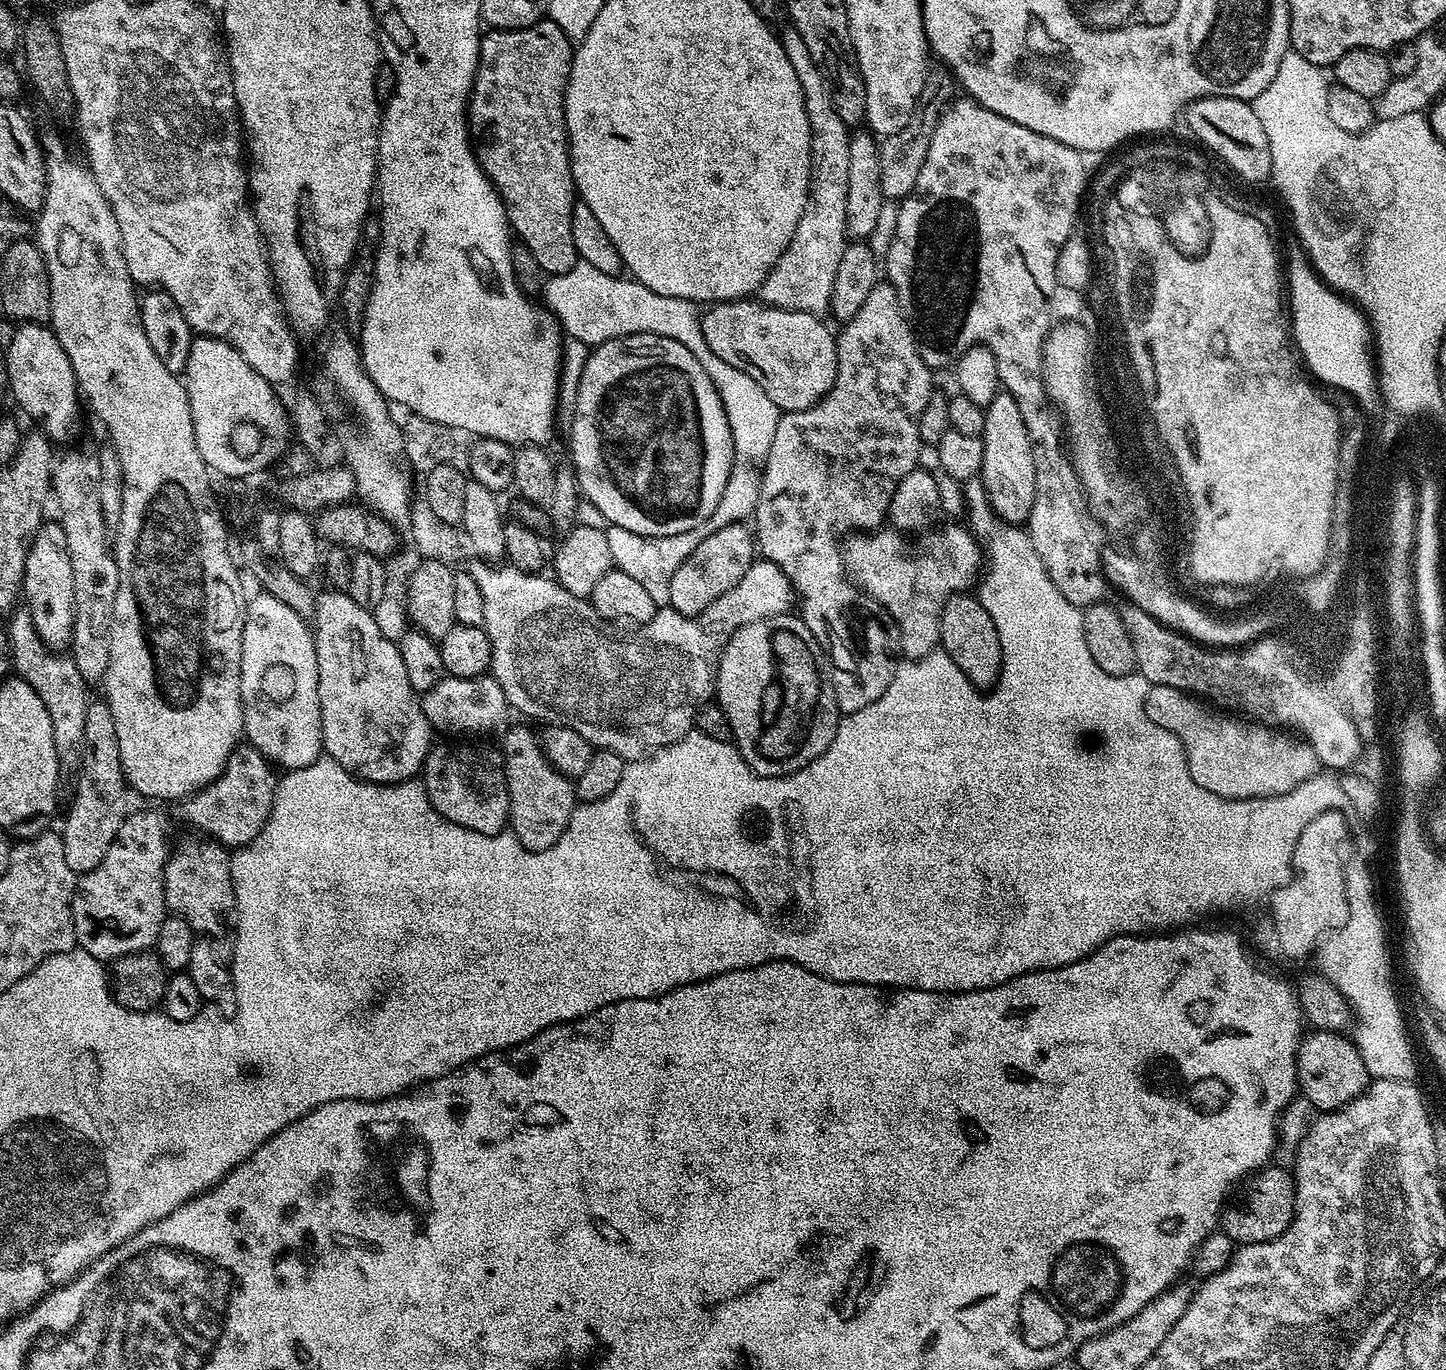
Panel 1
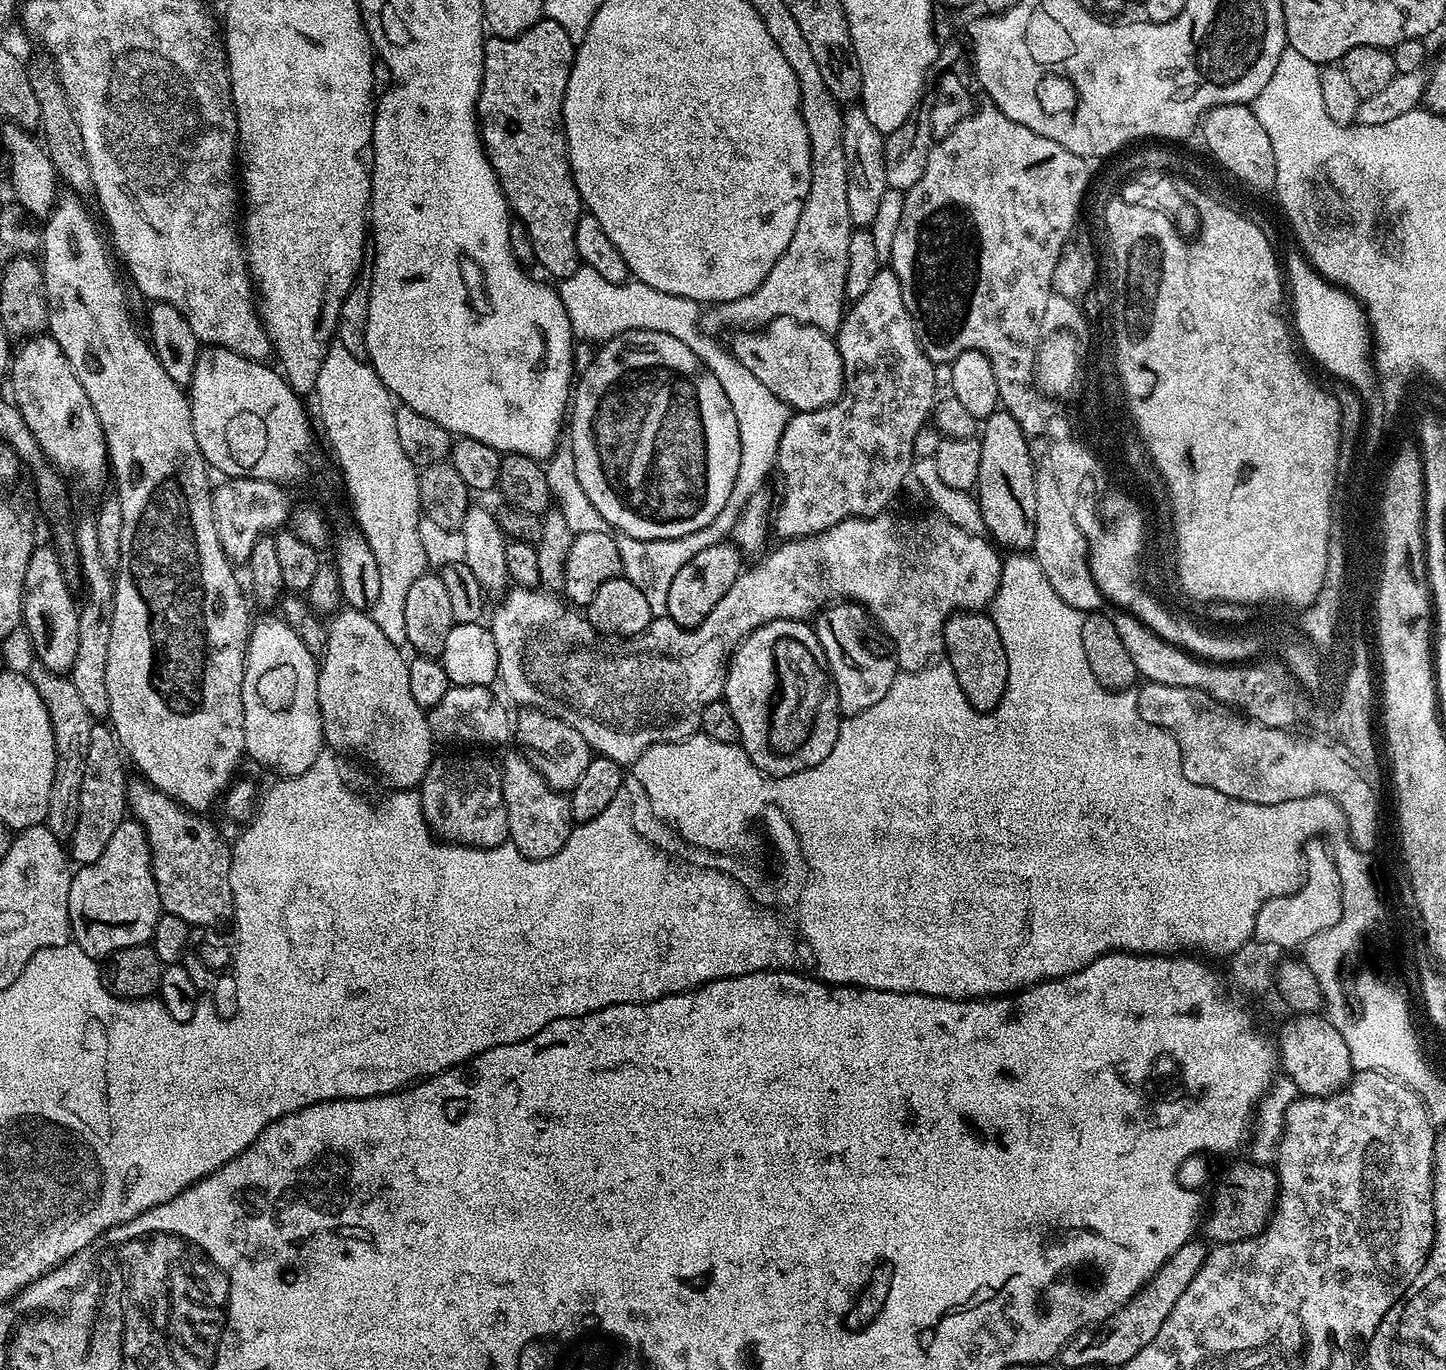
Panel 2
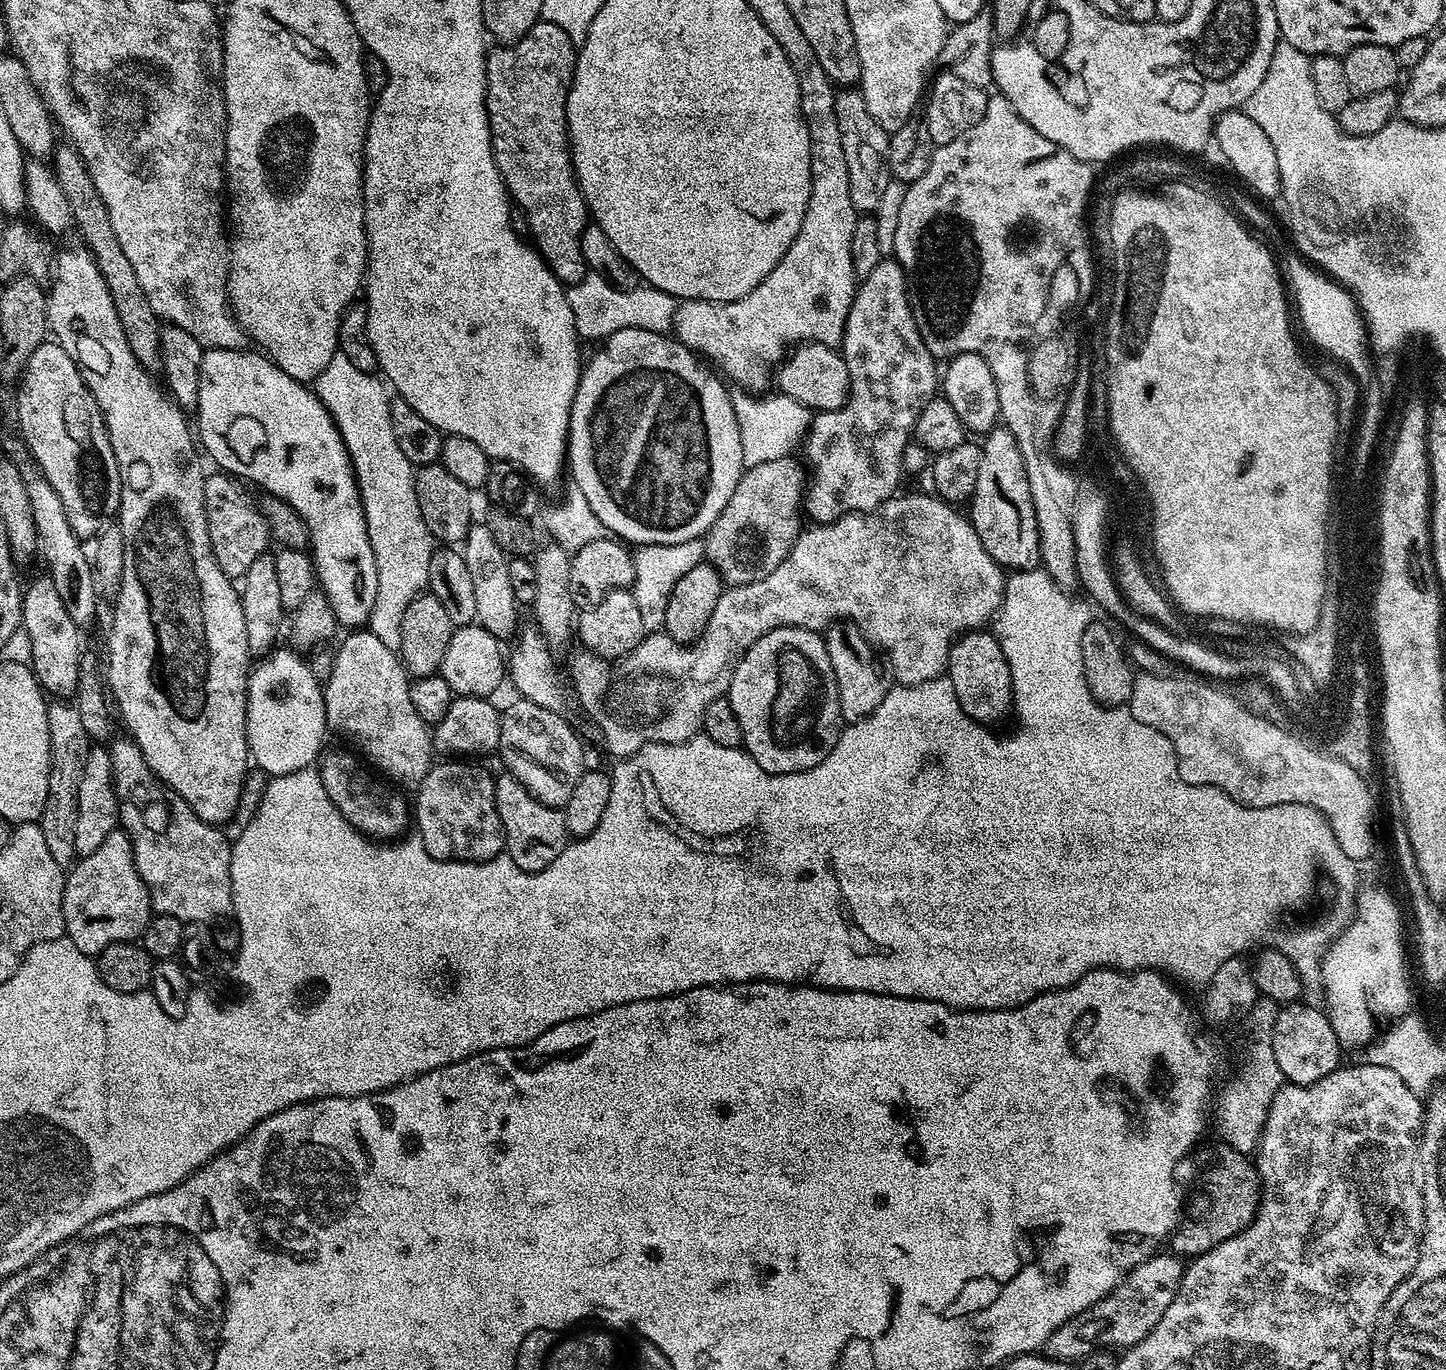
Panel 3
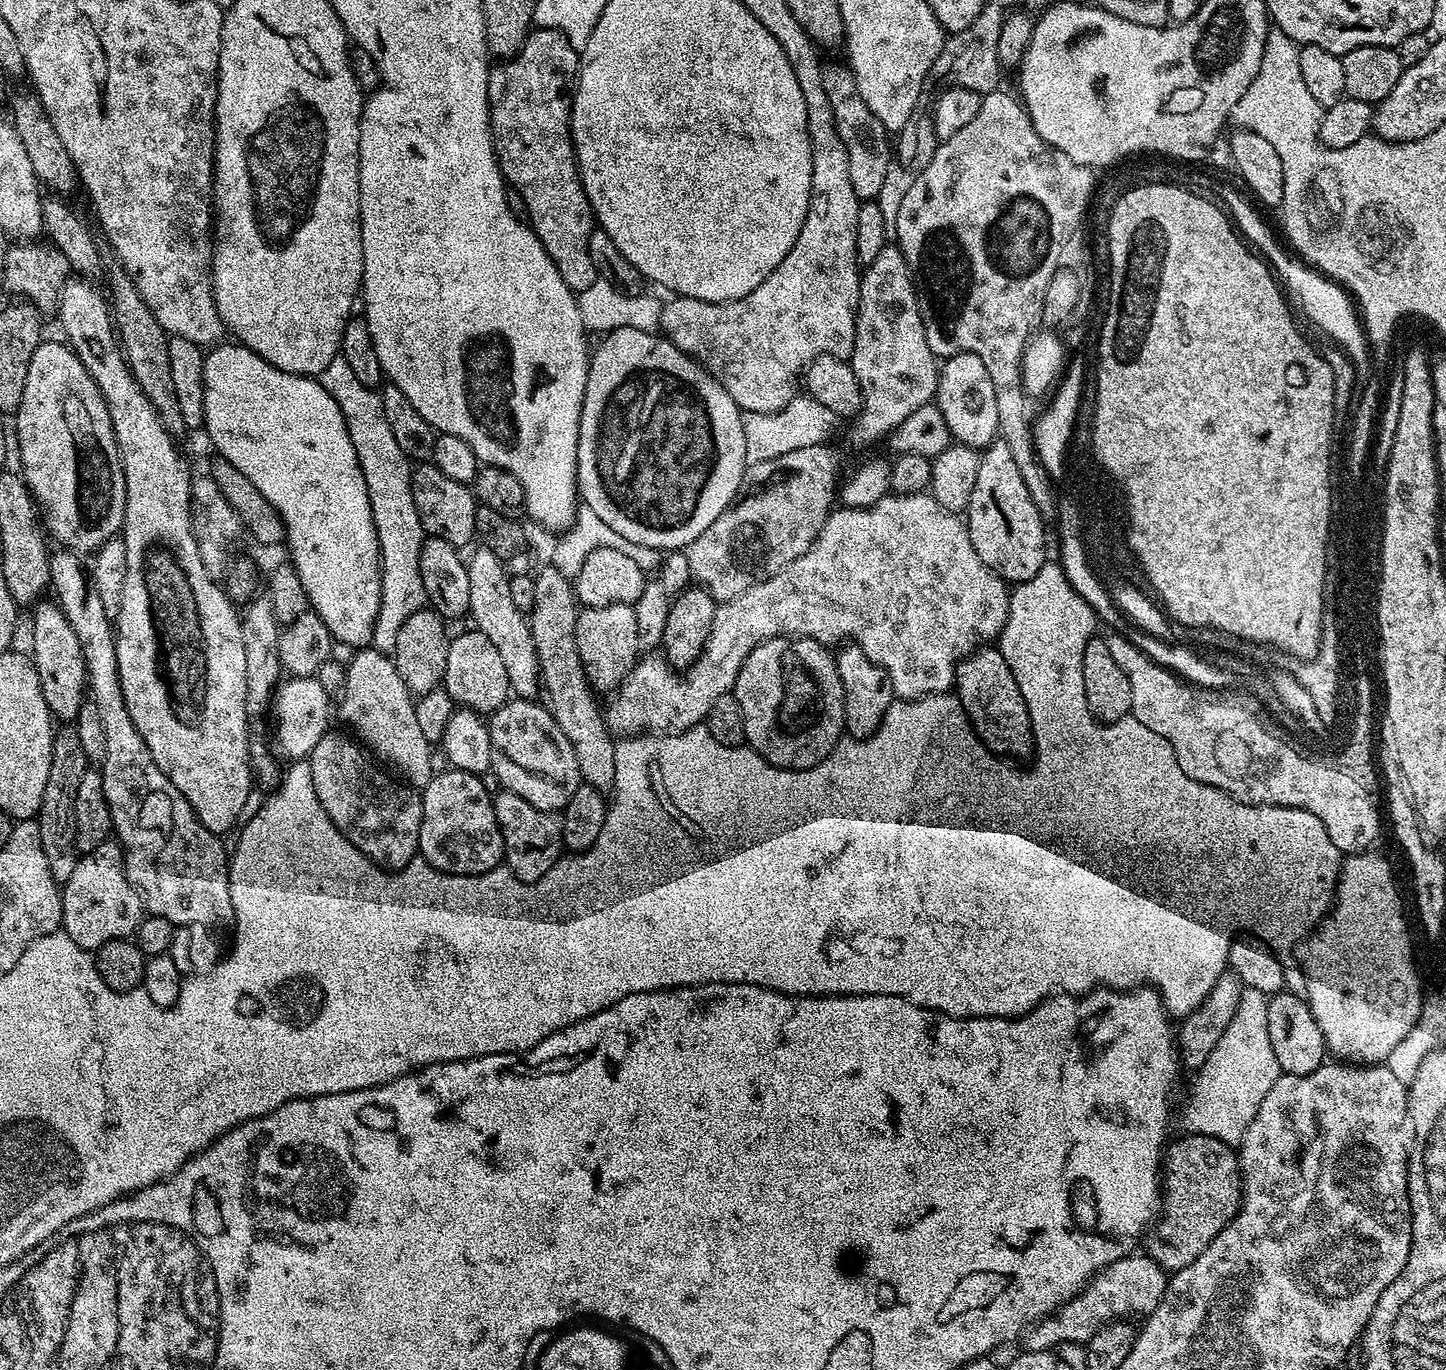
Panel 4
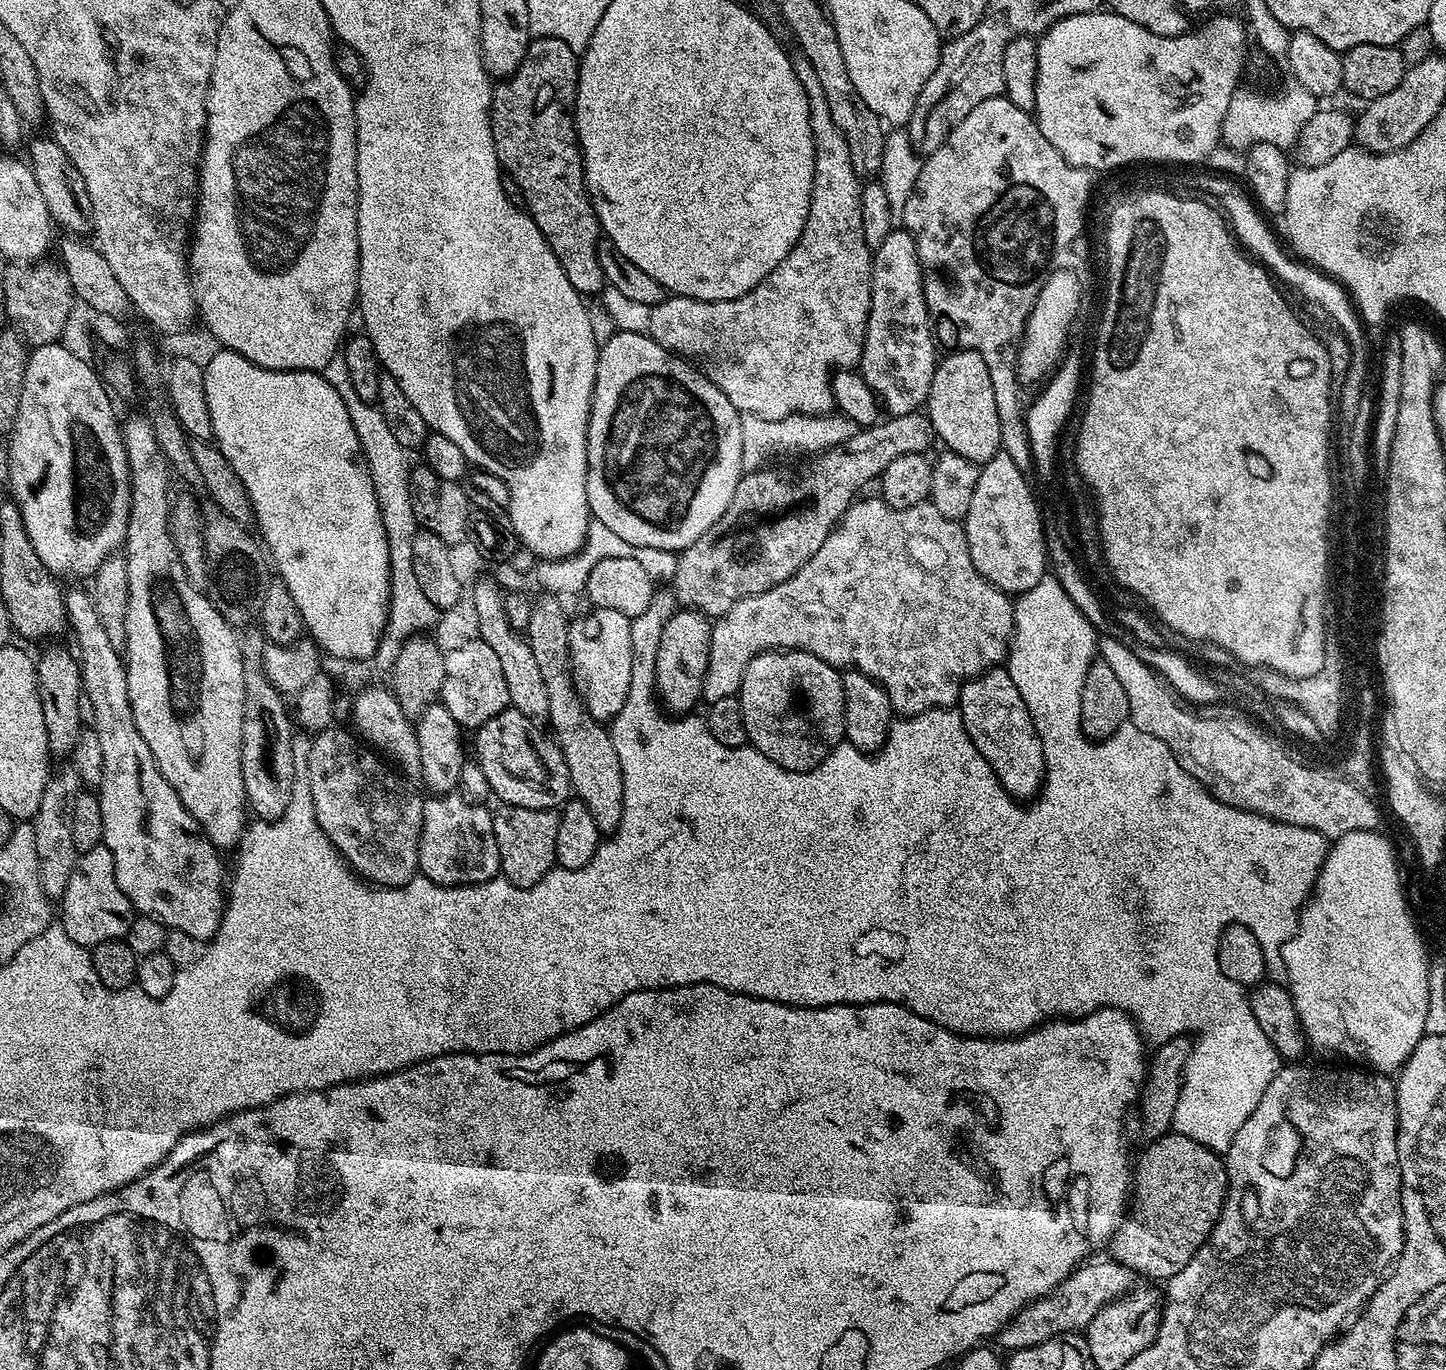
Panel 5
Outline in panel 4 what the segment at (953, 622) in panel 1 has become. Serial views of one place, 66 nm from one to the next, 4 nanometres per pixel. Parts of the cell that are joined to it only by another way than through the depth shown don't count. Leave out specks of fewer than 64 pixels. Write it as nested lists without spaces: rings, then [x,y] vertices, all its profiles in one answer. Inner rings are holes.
[[[985,646],[971,652],[956,665],[954,695],[960,699],[977,738],[998,756],[1020,758],[1033,751],[1032,723],[1022,698],[1022,690],[999,647]]]

